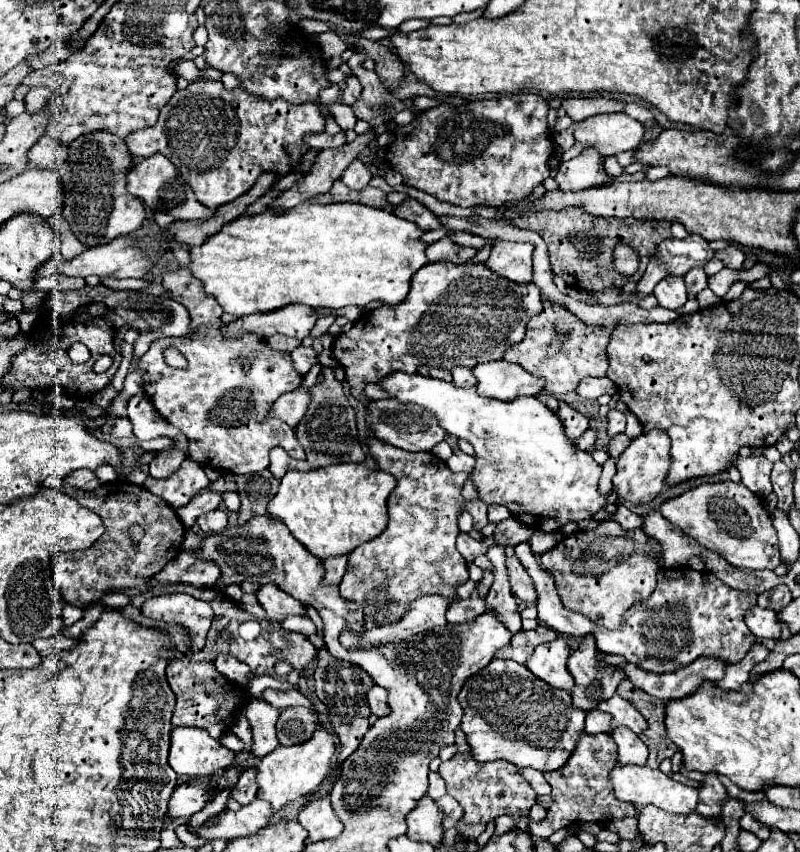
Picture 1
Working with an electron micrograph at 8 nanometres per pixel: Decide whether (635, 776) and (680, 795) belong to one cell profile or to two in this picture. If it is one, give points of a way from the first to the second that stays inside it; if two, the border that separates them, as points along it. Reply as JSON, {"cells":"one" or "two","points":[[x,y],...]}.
{"cells":"one","points":[[657,789]]}

